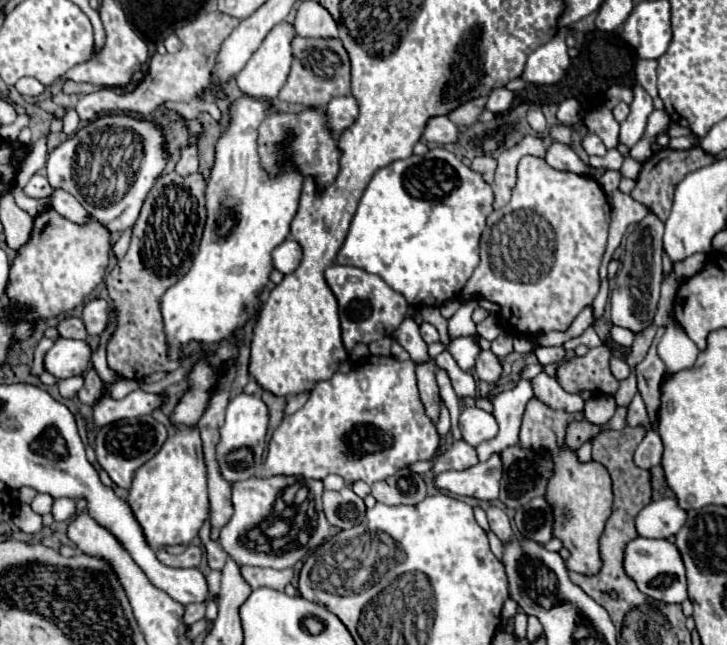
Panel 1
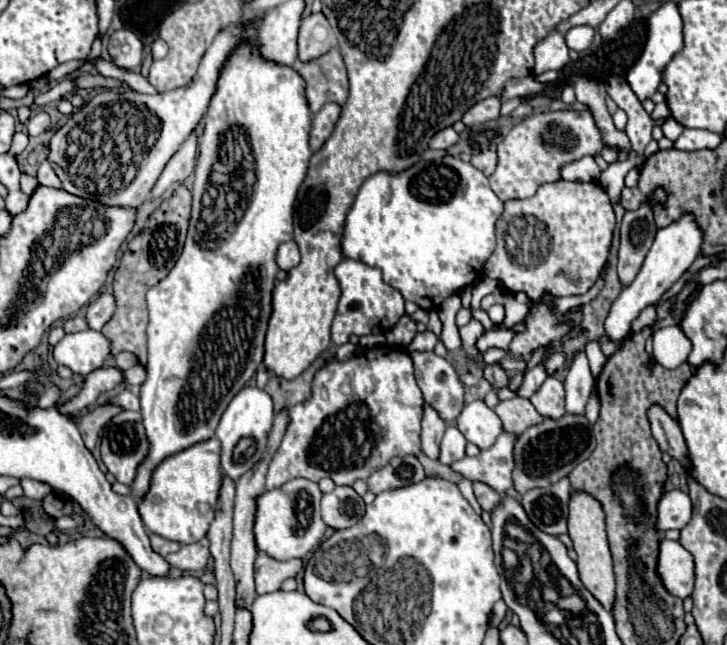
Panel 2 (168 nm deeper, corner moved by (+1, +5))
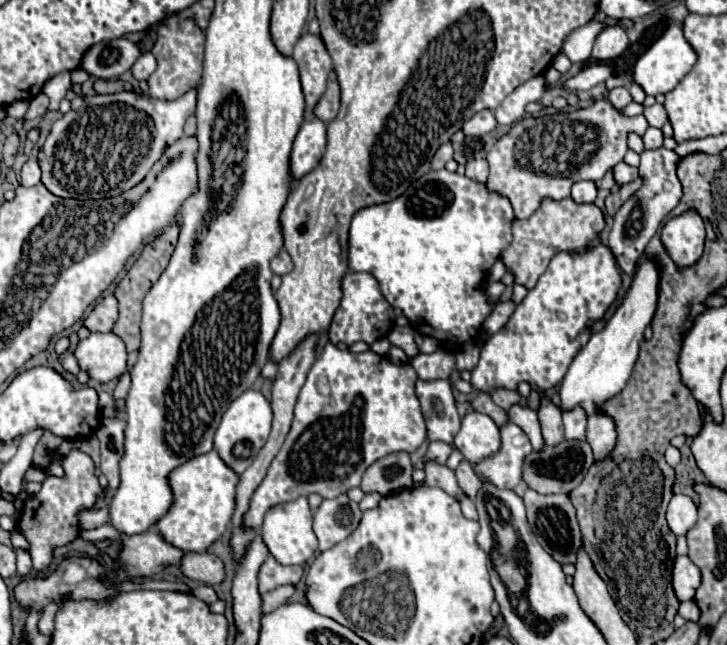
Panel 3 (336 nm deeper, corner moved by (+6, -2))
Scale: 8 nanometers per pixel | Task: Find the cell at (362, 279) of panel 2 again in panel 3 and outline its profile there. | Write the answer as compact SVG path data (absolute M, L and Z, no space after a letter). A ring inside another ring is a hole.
M348 271L342 277L342 301L340 301L340 307L334 313L332 325L328 329L328 339L334 345L338 345L338 343L352 345L356 341L366 341L370 345L370 343L386 337L392 327L394 327L394 309L382 297L376 279L372 279L372 275L368 275L368 273Z

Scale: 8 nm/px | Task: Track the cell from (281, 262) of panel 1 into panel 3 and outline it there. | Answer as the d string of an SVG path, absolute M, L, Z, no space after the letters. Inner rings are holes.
M282 249L282 251L270 261L270 267L272 267L272 271L274 271L276 275L286 275L286 273L292 271L294 265L292 265L292 259L290 259L288 251Z

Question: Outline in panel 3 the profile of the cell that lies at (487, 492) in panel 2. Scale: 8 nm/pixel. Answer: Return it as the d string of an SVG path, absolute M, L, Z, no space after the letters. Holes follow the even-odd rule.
M462 461L456 469L456 479L458 479L458 485L460 489L470 497L470 499L476 499L480 487L482 487L482 481L474 475L472 471L472 465L468 461Z

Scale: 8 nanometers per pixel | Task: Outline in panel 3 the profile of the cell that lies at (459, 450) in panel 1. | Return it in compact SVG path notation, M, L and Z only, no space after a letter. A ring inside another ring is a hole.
M430 441L428 451L426 451L426 459L432 459L440 465L446 465L450 453L452 453L452 445L448 445L444 441Z

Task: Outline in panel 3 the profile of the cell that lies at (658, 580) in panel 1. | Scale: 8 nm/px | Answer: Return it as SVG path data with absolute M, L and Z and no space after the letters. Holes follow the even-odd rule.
M676 557L672 569L672 587L678 601L692 601L700 585L700 571L688 557Z

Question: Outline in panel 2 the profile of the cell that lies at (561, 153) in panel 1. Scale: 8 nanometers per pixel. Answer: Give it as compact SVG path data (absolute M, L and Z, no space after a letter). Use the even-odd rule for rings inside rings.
M585 156L579 162L567 164L561 170L561 176L563 176L563 180L569 180L569 182L599 182L601 168L597 166L597 162L591 156Z

